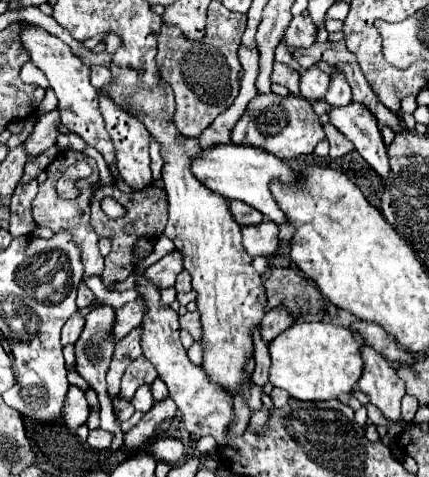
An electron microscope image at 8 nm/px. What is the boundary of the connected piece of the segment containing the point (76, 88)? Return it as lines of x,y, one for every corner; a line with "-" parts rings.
29,22
21,24
21,42
31,56
31,62
39,70
43,70
55,96
59,98
57,108
61,112
63,126
67,126
71,132
79,134
89,146
97,148
103,154
103,158
107,160
107,164
113,164
115,162
113,142
109,140
109,134
107,134
105,124
103,124
103,116
99,112
97,92
89,82
89,68
71,52
71,48
63,40
55,38
53,34
49,34
47,30
43,30
37,24
29,24

